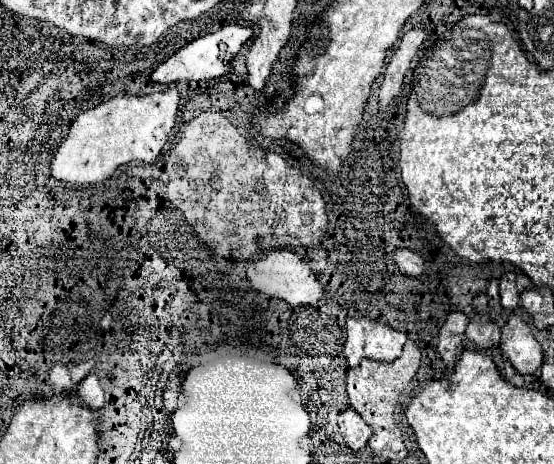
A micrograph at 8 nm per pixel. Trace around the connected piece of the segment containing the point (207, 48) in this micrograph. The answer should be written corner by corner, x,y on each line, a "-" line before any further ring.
240,24
222,26
218,32
196,38
196,40
188,42
184,48
180,48
176,54
172,54
164,64
160,64
152,72
152,80
162,82
162,84
170,84
170,82
178,82
178,80
210,80
210,78
218,78
218,76
228,72
228,62
234,60
234,56
240,52
240,48
250,38
252,38
252,28
248,28
248,26
240,26

